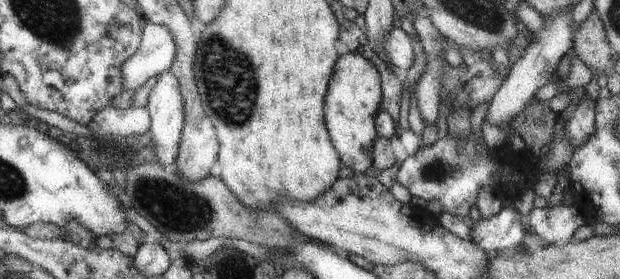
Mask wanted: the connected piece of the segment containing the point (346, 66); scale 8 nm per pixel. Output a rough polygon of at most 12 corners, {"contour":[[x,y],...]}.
{"contour":[[336,58],[323,100],[342,166],[371,171],[379,74]]}

